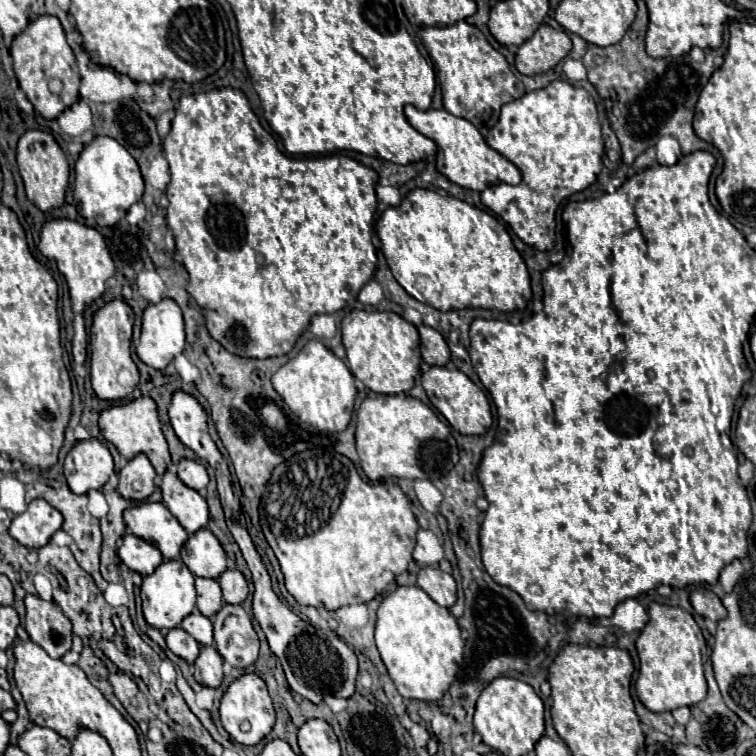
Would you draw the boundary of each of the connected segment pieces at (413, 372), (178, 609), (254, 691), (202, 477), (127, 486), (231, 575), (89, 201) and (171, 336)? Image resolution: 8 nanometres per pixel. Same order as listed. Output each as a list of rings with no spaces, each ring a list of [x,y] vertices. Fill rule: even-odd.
[[[352,310],[342,320],[342,342],[346,348],[348,368],[368,390],[378,394],[400,394],[408,392],[414,386],[414,378],[420,372],[422,356],[420,356],[420,334],[414,324],[406,322],[396,312],[366,312],[366,310]]]
[[[180,558],[164,560],[152,574],[144,576],[144,582],[140,586],[140,598],[142,598],[142,612],[148,624],[152,624],[158,630],[176,628],[180,626],[180,620],[190,612],[194,612],[196,608],[194,574]]]
[[[242,674],[240,678],[236,678],[228,690],[224,692],[222,700],[220,700],[220,718],[222,718],[222,726],[224,730],[238,742],[244,746],[254,746],[258,744],[272,728],[274,724],[274,706],[272,706],[272,698],[268,694],[266,682],[258,676],[258,674]],[[242,722],[250,722],[248,730],[242,730],[240,724]]]
[[[180,460],[178,462],[178,466],[176,466],[176,474],[178,474],[178,478],[186,484],[186,486],[190,486],[190,488],[194,488],[194,490],[198,490],[198,492],[204,492],[206,490],[206,486],[208,486],[208,472],[206,472],[206,468],[200,464],[200,462],[196,462],[196,460]]]
[[[136,454],[118,472],[118,492],[124,498],[146,500],[154,490],[156,470],[144,454]]]
[[[228,568],[224,570],[224,574],[218,578],[218,584],[222,588],[222,598],[224,602],[230,604],[242,604],[246,594],[248,594],[248,586],[246,586],[246,578],[238,568]]]
[[[96,136],[90,144],[84,146],[74,164],[74,174],[74,198],[80,206],[78,212],[90,224],[94,218],[98,226],[114,226],[144,194],[144,180],[136,160],[122,144],[110,136]]]
[[[172,298],[148,304],[142,320],[142,336],[136,346],[138,358],[152,368],[166,368],[184,350],[182,310]]]

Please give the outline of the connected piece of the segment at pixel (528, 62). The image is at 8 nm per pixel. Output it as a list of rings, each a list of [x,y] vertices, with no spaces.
[[[542,24],[536,34],[526,40],[516,54],[516,68],[520,74],[536,76],[552,70],[572,50],[572,40],[564,30],[554,30]]]

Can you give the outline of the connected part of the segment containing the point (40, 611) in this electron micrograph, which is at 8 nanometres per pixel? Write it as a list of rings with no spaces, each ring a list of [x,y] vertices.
[[[26,596],[26,632],[42,646],[52,658],[60,658],[64,652],[72,648],[72,622],[68,616],[48,600],[40,596]]]

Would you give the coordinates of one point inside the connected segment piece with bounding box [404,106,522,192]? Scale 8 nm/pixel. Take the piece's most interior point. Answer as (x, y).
(463, 156)

